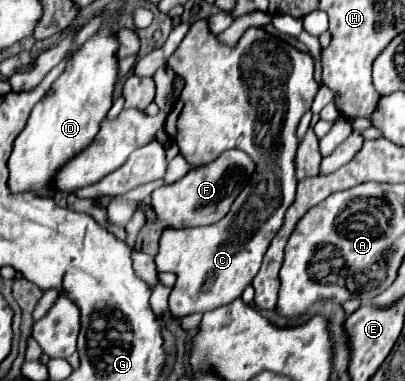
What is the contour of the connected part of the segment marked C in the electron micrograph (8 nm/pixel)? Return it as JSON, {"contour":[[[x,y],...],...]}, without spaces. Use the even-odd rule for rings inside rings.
{"contour":[[[197,19],[191,23],[185,39],[169,57],[167,65],[185,79],[185,87],[179,95],[179,113],[171,111],[165,121],[165,131],[177,141],[181,155],[191,166],[201,166],[214,160],[227,149],[241,149],[251,155],[257,163],[253,181],[239,193],[229,213],[207,227],[191,227],[191,229],[171,229],[167,227],[159,239],[159,251],[155,255],[157,271],[169,269],[177,275],[177,283],[169,297],[169,309],[175,317],[185,317],[191,313],[205,313],[213,307],[229,305],[245,287],[251,285],[257,275],[263,255],[283,225],[285,209],[295,199],[295,151],[297,137],[295,129],[303,113],[309,111],[313,97],[317,95],[319,85],[313,79],[313,59],[309,53],[303,53],[289,45],[287,41],[269,35],[263,27],[249,27],[237,45],[225,45],[219,41],[215,33],[209,31],[207,19]]]}

